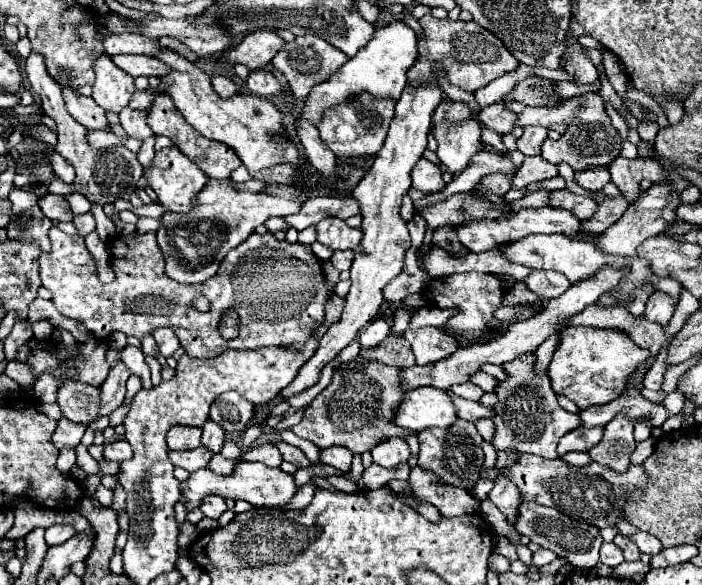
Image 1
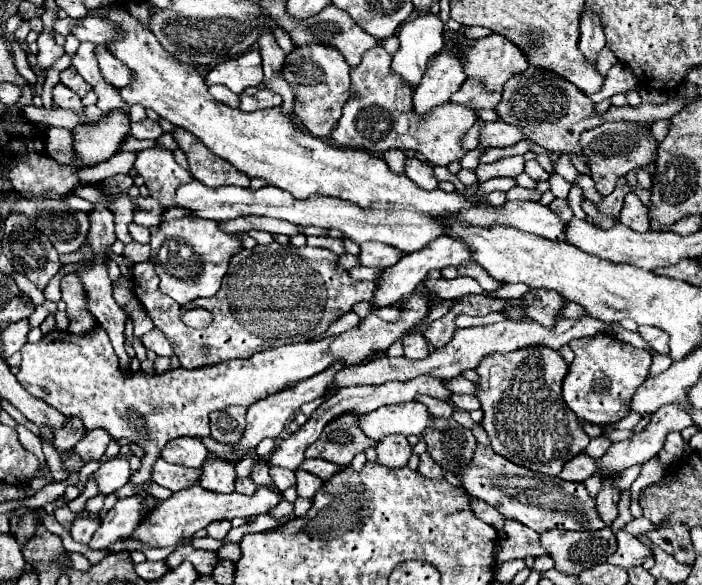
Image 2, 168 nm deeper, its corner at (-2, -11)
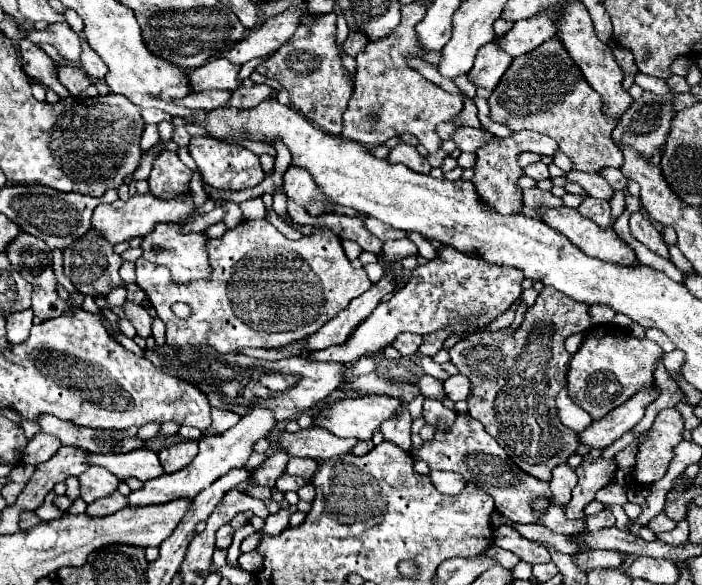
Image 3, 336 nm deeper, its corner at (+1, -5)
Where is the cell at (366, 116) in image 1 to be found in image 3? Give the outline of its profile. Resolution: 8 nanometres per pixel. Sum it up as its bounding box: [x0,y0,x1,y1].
[341,2,465,152]

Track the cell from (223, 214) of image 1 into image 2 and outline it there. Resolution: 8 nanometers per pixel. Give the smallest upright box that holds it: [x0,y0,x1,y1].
[150,212,244,306]

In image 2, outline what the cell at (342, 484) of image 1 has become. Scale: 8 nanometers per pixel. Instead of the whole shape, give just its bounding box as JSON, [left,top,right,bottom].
[296,468,324,498]

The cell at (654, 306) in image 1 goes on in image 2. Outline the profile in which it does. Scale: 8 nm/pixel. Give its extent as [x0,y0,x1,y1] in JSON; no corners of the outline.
[638,326,668,354]

